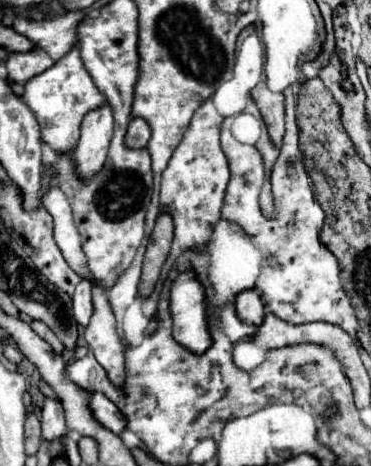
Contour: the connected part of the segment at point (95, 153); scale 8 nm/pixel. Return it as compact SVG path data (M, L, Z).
M109 103L93 109L81 123L81 139L75 147L75 165L79 177L91 177L107 159L107 149L113 137L113 109Z

